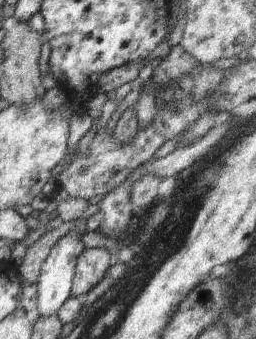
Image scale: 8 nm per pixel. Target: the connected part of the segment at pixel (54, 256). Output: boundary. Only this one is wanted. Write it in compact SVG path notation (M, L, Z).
M78 219L76 228L73 231L68 231L65 235L62 235L57 243L49 251L47 259L42 263L40 274L38 275L37 287L38 287L38 309L36 315L47 317L57 313L57 310L62 306L64 301L71 296L71 288L73 283L73 277L75 277L76 263L78 257L84 252L84 244L82 235L86 232L85 224L86 219Z

